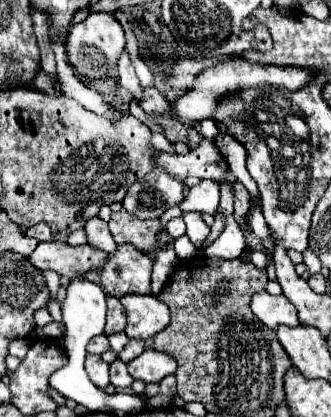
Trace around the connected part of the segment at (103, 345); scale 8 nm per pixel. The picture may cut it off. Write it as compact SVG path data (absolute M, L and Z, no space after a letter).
M97 335L97 337L93 337L91 341L89 341L89 345L87 345L87 353L97 353L97 355L101 355L101 353L105 353L105 351L109 351L111 347L109 347L109 339L105 337L105 335Z

